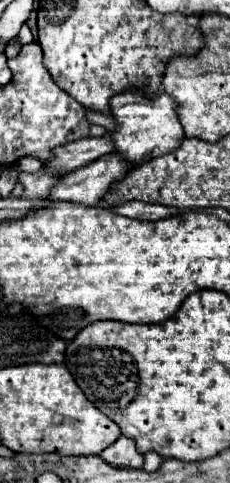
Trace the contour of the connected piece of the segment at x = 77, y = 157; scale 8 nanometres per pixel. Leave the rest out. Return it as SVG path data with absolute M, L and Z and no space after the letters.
M108 134L100 138L82 138L70 144L64 144L54 150L54 158L44 164L54 172L72 172L80 166L88 166L90 162L112 152L112 142L108 142Z

